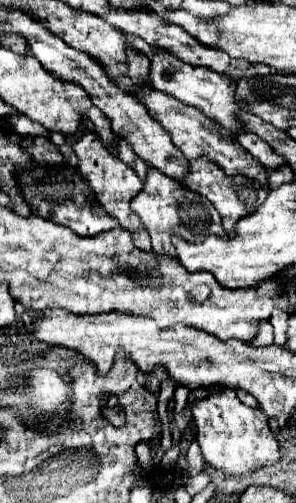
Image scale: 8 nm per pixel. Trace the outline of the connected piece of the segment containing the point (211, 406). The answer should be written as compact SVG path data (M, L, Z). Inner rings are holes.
M210 387L208 395L192 401L190 409L198 431L196 439L208 465L230 475L242 475L264 465L274 465L280 459L278 441L274 439L268 417L262 413L260 407L252 409L244 405L234 389Z

